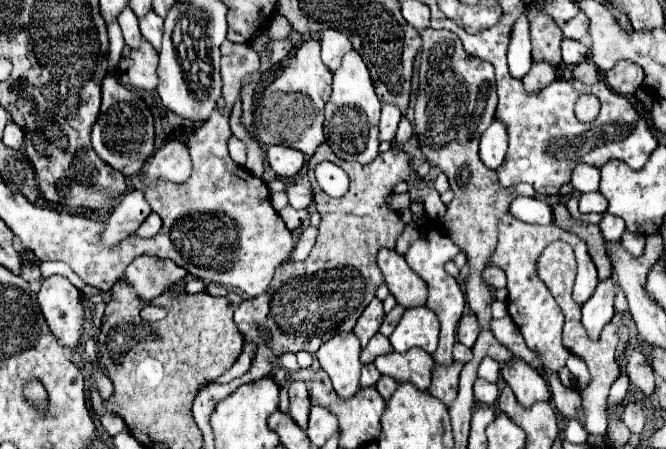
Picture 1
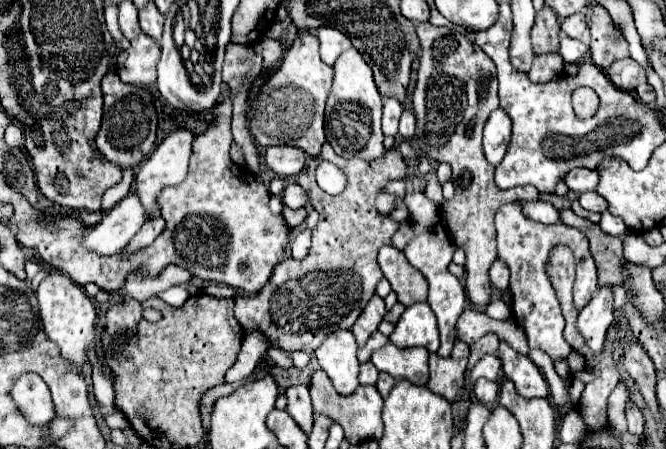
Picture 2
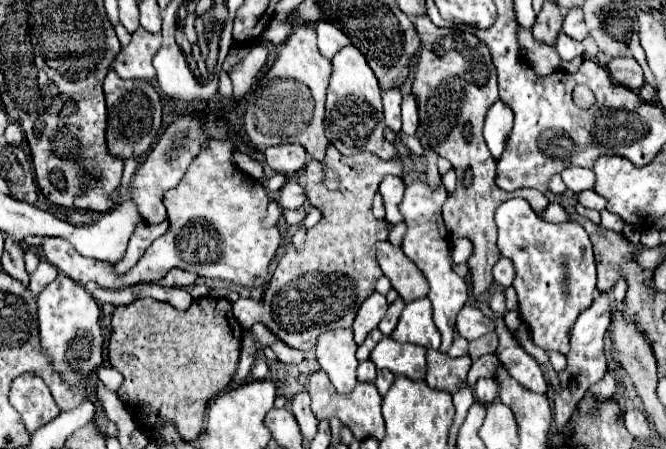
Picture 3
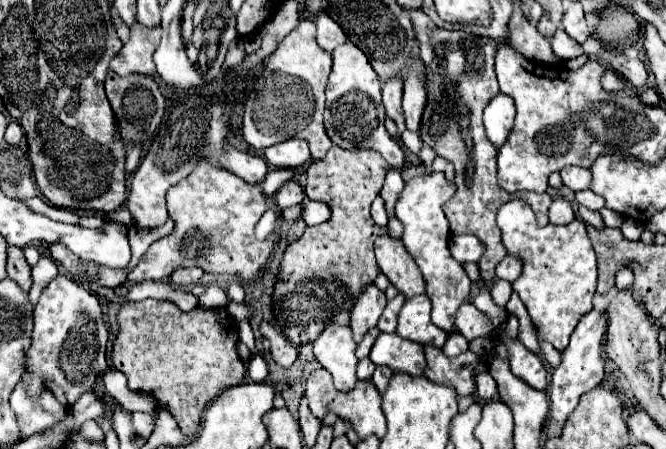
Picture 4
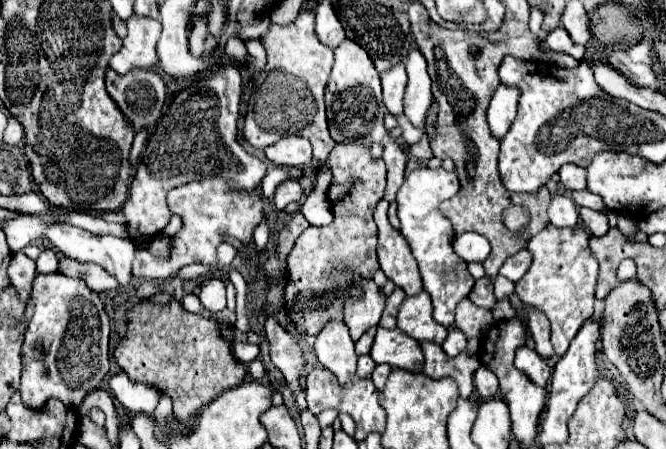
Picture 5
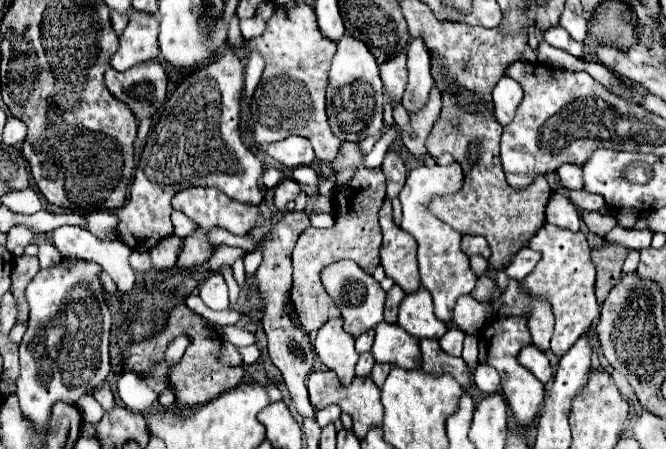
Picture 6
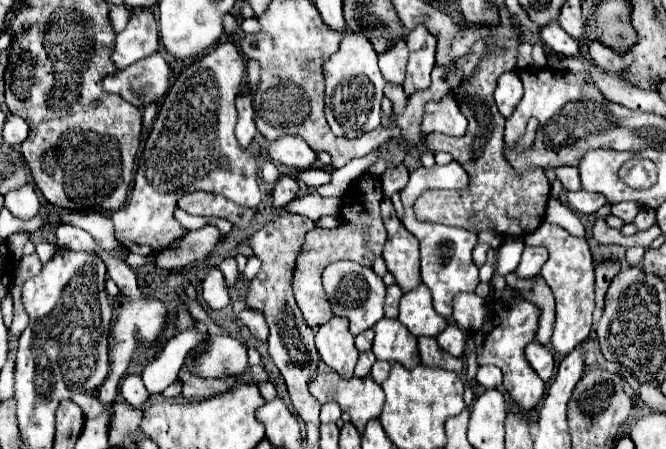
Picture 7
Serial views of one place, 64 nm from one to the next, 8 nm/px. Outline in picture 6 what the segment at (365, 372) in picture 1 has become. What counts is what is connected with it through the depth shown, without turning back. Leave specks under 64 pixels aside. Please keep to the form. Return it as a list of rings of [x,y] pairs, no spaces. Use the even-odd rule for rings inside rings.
[[[372,352],[360,354],[360,360],[358,360],[358,364],[356,364],[356,376],[370,376],[370,370],[372,370],[374,362],[376,362],[376,360],[374,360]]]

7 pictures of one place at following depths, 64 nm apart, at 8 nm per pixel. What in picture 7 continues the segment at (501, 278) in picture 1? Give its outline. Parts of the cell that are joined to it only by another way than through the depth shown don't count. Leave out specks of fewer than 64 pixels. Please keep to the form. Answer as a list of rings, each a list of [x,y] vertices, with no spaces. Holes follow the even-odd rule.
[[[526,246],[522,252],[522,260],[516,268],[516,274],[522,278],[530,278],[540,274],[542,264],[548,260],[548,250],[544,246]]]

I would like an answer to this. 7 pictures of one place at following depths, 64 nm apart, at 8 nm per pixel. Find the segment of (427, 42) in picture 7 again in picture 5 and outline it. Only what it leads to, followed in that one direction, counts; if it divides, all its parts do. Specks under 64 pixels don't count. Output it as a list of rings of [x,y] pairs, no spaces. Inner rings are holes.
[[[418,48],[410,50],[404,64],[406,64],[406,72],[408,72],[408,86],[406,86],[406,94],[404,94],[404,114],[416,128],[420,128],[424,124],[426,112],[432,104],[432,90],[430,90],[432,80],[426,70],[424,54]]]

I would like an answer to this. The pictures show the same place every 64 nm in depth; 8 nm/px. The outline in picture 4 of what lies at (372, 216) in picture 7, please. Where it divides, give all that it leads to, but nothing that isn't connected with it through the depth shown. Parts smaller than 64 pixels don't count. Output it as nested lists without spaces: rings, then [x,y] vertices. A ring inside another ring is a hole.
[[[332,146],[324,160],[308,166],[306,196],[326,202],[332,216],[324,224],[306,228],[302,238],[292,242],[282,258],[274,290],[274,324],[292,340],[292,344],[314,342],[328,324],[346,326],[352,300],[380,274],[374,258],[374,240],[380,236],[380,228],[370,216],[370,206],[380,194],[386,172],[386,160],[378,152],[366,148],[344,150]]]

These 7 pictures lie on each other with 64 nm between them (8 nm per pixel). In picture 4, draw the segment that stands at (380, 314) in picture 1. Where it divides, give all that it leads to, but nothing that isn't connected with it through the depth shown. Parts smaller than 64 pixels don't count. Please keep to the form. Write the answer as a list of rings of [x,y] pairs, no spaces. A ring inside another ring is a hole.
[[[368,284],[362,290],[362,294],[356,298],[350,312],[350,328],[356,342],[360,342],[362,336],[376,326],[384,306],[386,306],[386,296],[374,284]]]

